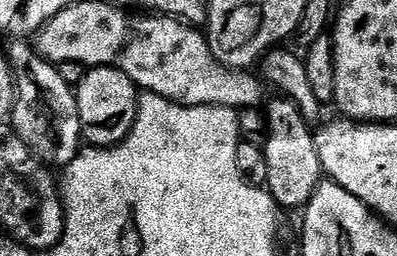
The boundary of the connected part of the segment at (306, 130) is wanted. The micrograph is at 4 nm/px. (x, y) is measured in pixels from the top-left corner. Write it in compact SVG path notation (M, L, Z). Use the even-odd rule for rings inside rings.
M277 98L265 109L268 134L264 151L268 158L268 189L279 209L305 209L312 194L323 183L324 173L320 166L320 154L316 154L316 142L311 125L300 114L298 105L289 98Z

